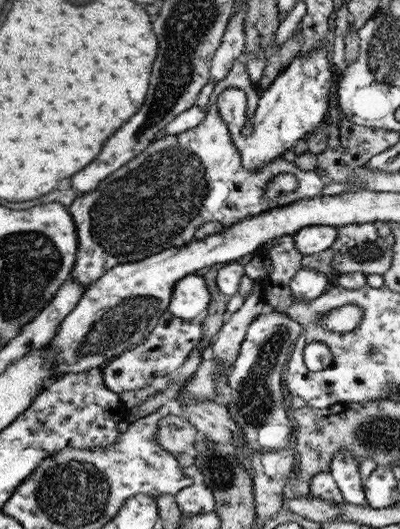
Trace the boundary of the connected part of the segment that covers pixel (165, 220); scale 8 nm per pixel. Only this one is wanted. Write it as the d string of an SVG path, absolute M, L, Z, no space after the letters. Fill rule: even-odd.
M241 59L236 60L229 74L216 83L205 118L198 126L176 135L161 134L141 155L118 169L114 177L102 181L102 189L98 189L98 193L91 191L78 195L69 205L69 214L76 224L80 247L72 273L78 284L89 288L105 276L105 272L118 265L138 262L150 255L180 248L184 243L192 241L194 231L204 223L218 221L223 227L229 227L247 217L320 195L325 184L318 172L300 171L284 158L275 157L253 171L241 164L241 157L232 144L230 132L218 114L216 100L228 87L242 89L247 95L247 119L242 126L242 134L250 136L254 132L252 117L259 101L256 85L250 81L244 64ZM284 172L298 178L296 191L286 197L267 199L264 192L268 181Z

